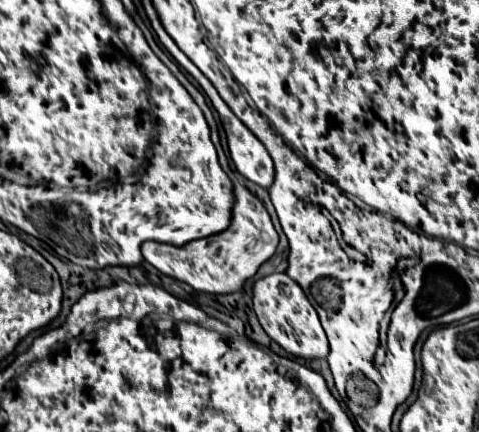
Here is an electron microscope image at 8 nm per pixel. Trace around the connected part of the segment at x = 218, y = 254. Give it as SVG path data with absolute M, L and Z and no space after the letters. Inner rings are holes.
M214 115L206 119L211 128L211 139L217 150L221 167L228 174L234 186L234 207L232 207L232 221L230 227L224 229L222 233L190 241L182 247L176 245L166 245L166 243L156 243L156 241L146 241L142 245L142 255L148 263L152 263L156 269L164 271L164 275L174 277L178 281L188 283L196 291L204 293L214 293L214 295L228 295L228 293L242 293L244 283L254 277L258 267L268 261L278 245L278 233L270 221L268 211L260 203L256 195L252 195L242 183L238 174L230 170L229 161L223 151L218 133L218 125Z

